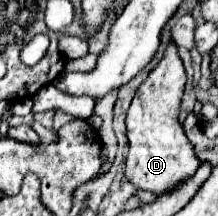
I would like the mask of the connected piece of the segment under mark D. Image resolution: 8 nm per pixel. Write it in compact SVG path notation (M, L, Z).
M173 42L167 46L165 56L177 56L177 60L161 58L161 62L147 76L147 80L137 88L125 118L127 138L129 138L125 178L137 188L149 190L153 194L163 194L167 190L173 190L181 180L189 178L189 174L195 174L199 166L193 146L179 122L181 96L185 90L185 70Z

